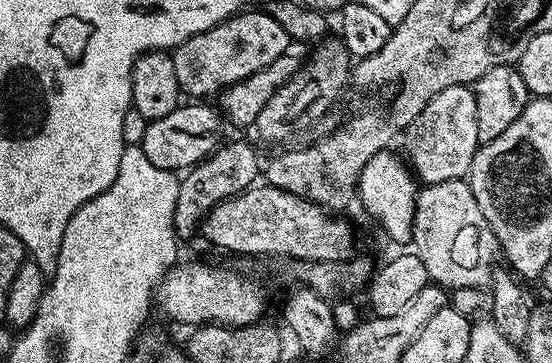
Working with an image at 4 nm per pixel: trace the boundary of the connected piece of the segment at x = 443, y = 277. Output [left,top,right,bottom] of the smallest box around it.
[410,180,498,289]

